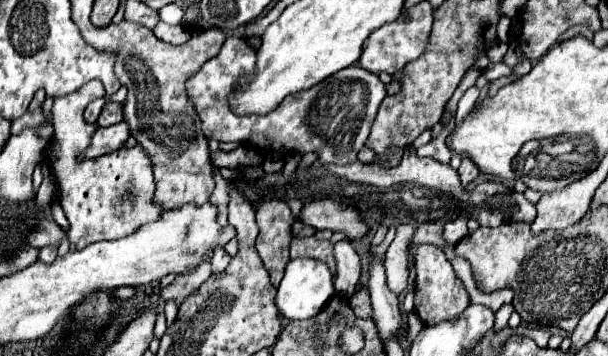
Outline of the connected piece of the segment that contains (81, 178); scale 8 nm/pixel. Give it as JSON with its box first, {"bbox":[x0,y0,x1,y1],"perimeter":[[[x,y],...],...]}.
{"bbox":[48,79,162,249],"perimeter":[[[94,79],[82,85],[78,91],[54,99],[54,107],[52,107],[54,141],[48,149],[48,165],[52,167],[54,179],[58,183],[60,205],[70,221],[68,239],[76,249],[82,249],[102,239],[126,237],[132,231],[136,231],[140,225],[156,221],[162,213],[158,205],[152,205],[154,175],[152,175],[150,159],[140,145],[122,149],[118,153],[108,153],[96,159],[76,161],[76,155],[90,145],[92,133],[98,127],[86,123],[82,113],[88,107],[88,103],[98,97],[106,97],[106,93],[102,83]]]}

